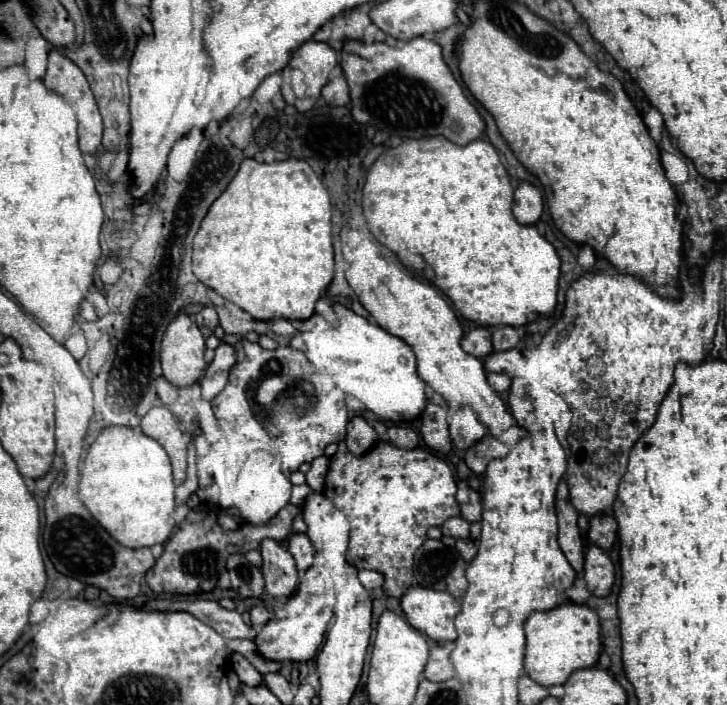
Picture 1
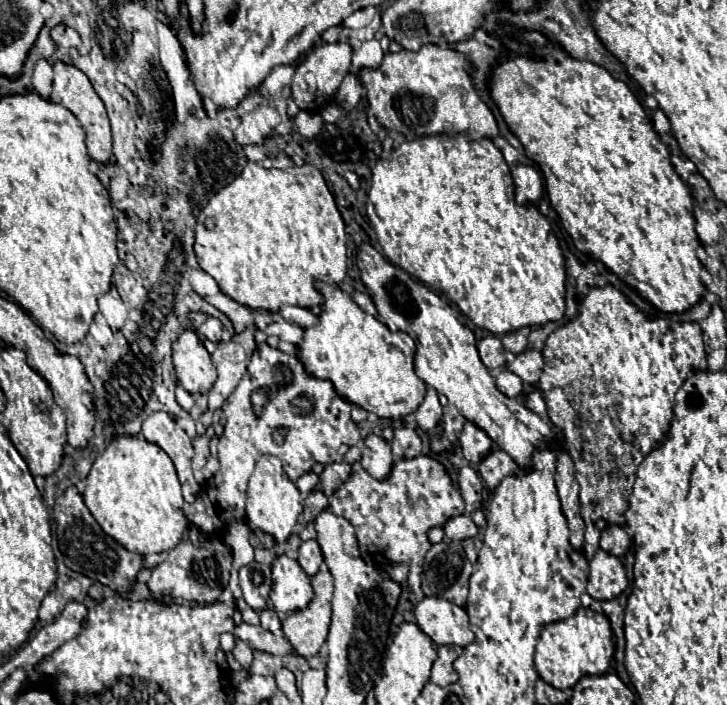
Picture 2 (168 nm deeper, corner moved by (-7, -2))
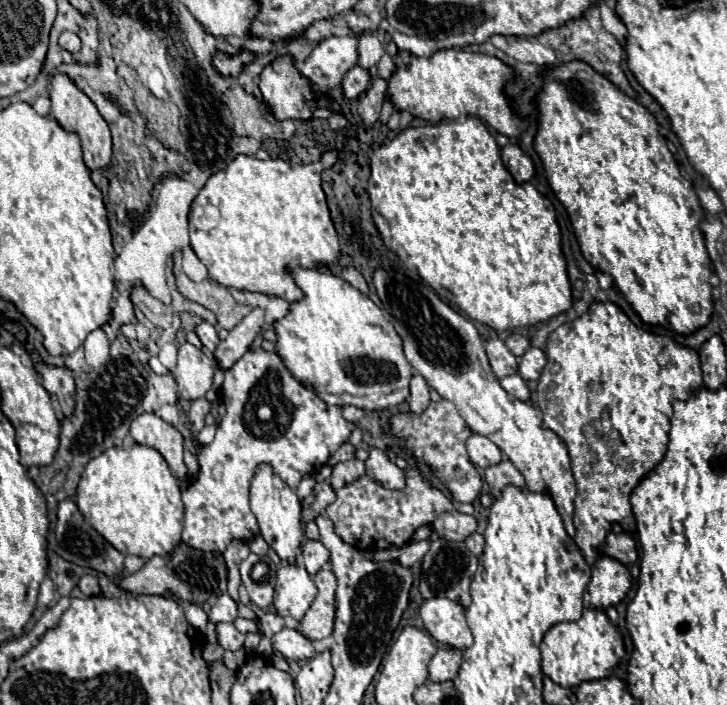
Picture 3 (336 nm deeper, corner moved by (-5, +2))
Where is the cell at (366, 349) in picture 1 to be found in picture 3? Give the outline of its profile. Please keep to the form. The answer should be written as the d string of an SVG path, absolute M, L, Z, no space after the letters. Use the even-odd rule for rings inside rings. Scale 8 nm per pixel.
M295 266L291 274L295 284L303 290L303 298L291 302L287 314L273 322L273 330L277 334L277 354L281 360L285 360L289 372L293 372L293 376L305 384L305 388L313 390L327 404L353 404L363 410L385 410L405 402L409 396L413 368L405 360L399 334L395 332L393 324L387 322L381 308L339 276L301 266Z

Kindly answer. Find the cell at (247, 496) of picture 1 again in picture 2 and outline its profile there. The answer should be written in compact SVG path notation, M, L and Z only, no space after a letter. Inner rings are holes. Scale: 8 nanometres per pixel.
M261 456L255 466L255 472L249 478L249 488L247 488L245 518L247 518L249 526L255 530L261 530L265 534L271 534L279 542L283 542L295 528L301 510L303 510L303 494L285 476L281 460L277 456Z

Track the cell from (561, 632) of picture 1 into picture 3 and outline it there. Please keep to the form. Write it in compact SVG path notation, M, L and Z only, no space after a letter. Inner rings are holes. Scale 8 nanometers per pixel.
M585 608L577 622L559 622L551 626L541 642L541 668L553 682L561 684L563 688L575 688L585 680L601 680L611 676L623 656L623 636L603 610L593 608Z

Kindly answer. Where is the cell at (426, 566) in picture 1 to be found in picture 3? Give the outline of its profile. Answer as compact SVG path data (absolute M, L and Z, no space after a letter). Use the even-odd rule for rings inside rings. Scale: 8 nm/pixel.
M433 538L431 548L425 554L421 568L423 568L425 582L429 584L429 588L437 596L445 596L449 600L455 600L463 608L467 608L471 604L469 584L471 584L473 574L477 570L477 558L467 550L465 542L449 542L449 540L443 540L443 538Z

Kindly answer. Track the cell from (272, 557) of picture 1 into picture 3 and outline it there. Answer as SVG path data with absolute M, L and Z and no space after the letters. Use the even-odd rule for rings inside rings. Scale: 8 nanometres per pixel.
M285 564L277 570L273 606L281 616L291 616L299 622L309 610L315 596L317 596L317 586L313 584L305 568L299 568L295 564Z

